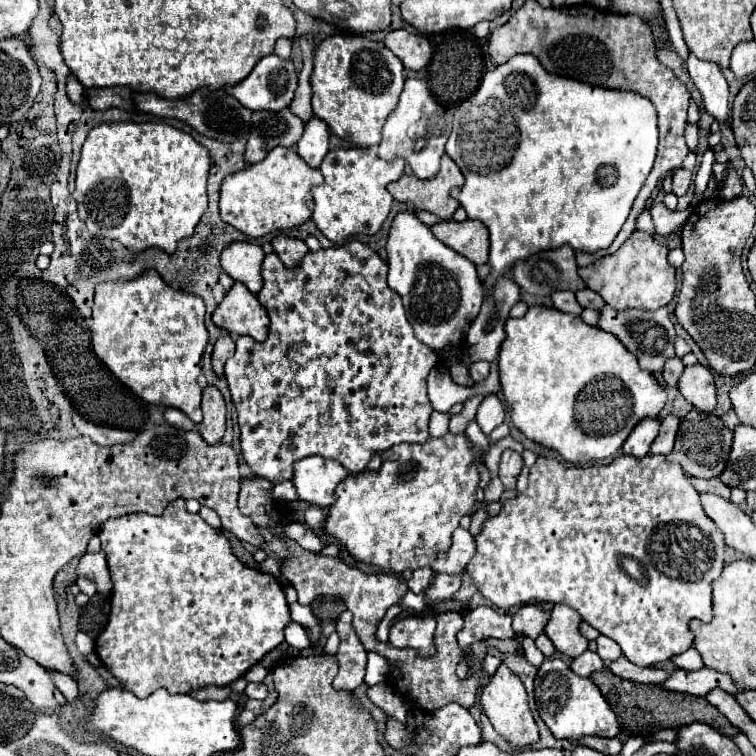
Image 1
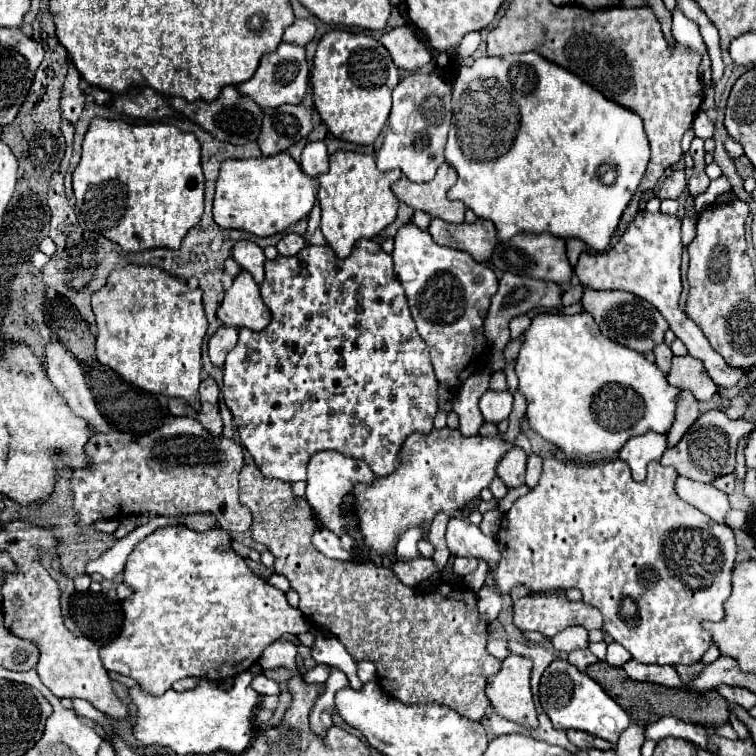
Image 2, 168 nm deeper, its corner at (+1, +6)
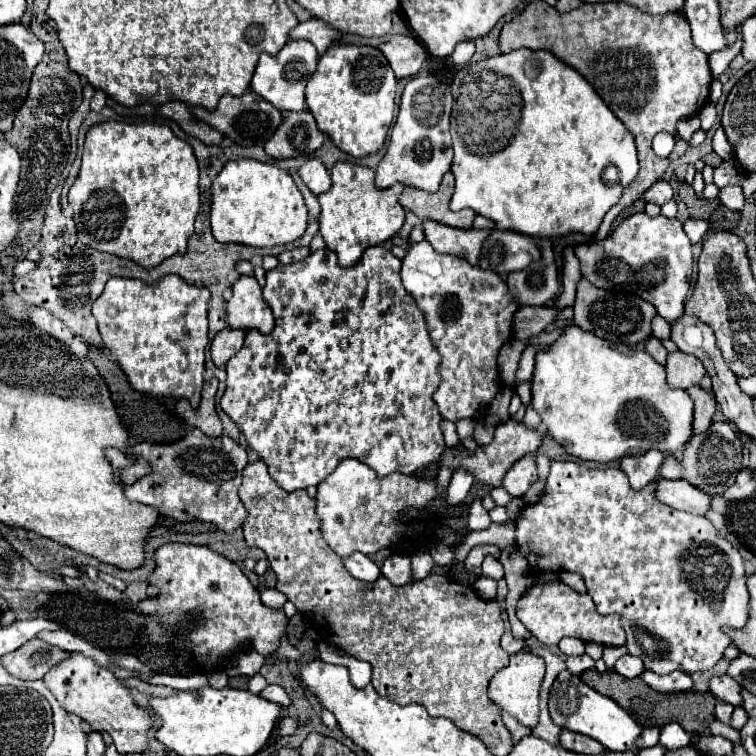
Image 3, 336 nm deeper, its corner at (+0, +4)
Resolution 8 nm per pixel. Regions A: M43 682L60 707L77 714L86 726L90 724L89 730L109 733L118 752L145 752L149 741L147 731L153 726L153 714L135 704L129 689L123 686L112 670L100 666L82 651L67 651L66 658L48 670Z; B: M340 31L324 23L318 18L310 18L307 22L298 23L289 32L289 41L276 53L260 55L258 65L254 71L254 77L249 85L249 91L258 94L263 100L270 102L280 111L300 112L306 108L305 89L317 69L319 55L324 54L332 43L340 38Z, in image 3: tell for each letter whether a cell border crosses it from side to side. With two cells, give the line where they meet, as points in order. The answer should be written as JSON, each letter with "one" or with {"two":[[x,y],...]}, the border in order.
{"A":"one","B":{"two":[[289,41],[307,39],[319,54]]}}

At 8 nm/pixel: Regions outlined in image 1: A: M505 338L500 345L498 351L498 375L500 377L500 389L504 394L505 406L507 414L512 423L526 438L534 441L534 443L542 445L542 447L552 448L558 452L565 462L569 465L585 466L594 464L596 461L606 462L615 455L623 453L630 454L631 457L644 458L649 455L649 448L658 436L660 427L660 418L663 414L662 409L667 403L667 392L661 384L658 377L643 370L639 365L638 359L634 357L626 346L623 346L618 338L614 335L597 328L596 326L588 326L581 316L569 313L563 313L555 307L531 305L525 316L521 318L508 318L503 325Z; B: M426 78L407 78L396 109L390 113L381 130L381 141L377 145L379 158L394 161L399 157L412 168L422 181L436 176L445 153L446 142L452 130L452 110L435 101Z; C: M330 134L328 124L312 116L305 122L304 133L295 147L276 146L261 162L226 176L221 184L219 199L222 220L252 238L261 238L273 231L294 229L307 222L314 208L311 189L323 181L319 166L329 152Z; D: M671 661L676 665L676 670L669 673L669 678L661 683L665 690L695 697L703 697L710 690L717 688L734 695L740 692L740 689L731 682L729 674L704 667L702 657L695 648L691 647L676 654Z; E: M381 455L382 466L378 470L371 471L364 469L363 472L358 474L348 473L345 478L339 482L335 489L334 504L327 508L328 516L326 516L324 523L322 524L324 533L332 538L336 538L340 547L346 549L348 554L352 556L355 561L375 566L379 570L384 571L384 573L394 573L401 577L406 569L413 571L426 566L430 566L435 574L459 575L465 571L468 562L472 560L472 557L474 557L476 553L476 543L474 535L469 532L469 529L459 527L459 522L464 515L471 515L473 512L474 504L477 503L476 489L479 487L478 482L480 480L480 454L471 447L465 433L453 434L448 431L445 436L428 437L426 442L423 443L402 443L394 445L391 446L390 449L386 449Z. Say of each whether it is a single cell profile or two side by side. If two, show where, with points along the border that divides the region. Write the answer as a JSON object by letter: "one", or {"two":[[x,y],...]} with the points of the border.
{"A":{"two":[[659,418],[646,416],[640,420],[623,441],[620,452]]},"B":"one","C":{"two":[[295,147],[295,151],[308,165],[318,168]]},"D":{"two":[[676,667],[691,670],[703,667]]},"E":{"two":[[459,527],[451,534],[450,545],[436,556],[430,566]]}}

